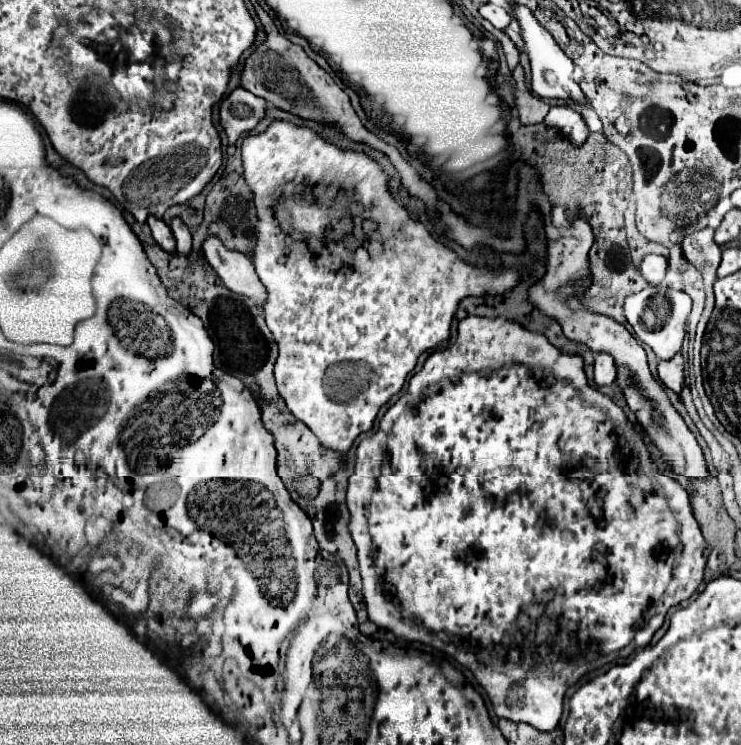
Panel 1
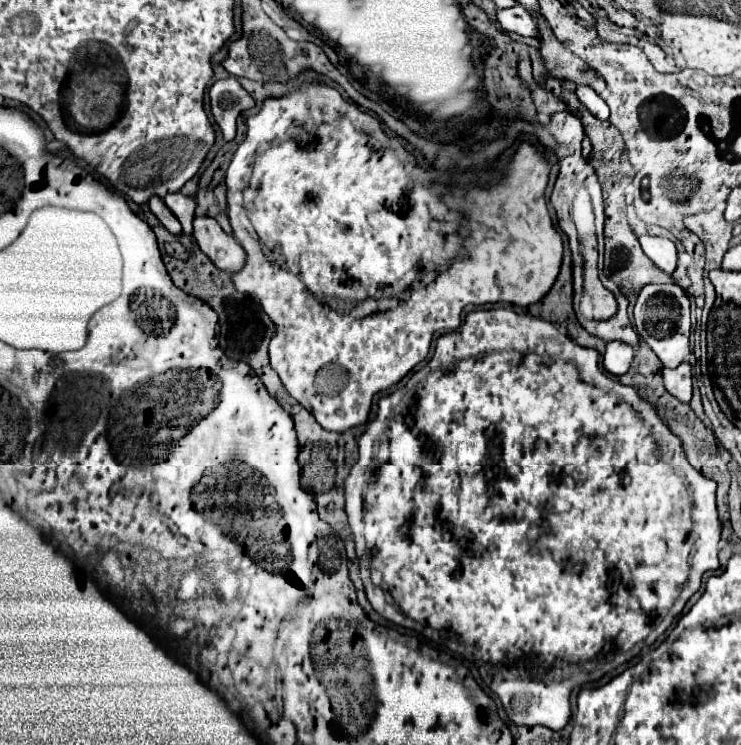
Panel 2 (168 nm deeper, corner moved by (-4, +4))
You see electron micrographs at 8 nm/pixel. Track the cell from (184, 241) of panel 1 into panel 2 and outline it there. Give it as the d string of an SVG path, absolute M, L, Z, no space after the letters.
M167 193L165 195L165 203L167 207L173 211L173 215L179 219L179 223L183 225L183 233L191 235L193 231L193 217L195 217L195 199L193 197L187 197L183 193Z

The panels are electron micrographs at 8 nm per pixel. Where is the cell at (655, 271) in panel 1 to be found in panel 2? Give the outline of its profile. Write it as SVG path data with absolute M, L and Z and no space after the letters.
M641 235L639 243L645 251L645 255L665 273L673 273L677 267L677 249L671 239L665 237L651 237L651 235Z

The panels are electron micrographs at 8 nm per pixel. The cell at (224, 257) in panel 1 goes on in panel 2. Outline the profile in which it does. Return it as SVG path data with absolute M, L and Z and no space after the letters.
M201 215L193 221L193 237L197 239L201 251L223 271L235 273L245 265L243 247L227 235L213 217Z

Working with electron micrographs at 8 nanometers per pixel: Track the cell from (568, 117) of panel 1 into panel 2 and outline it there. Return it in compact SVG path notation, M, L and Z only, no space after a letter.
M579 85L577 87L577 97L579 101L599 119L609 119L609 107L607 103L593 91L593 87L589 85Z

